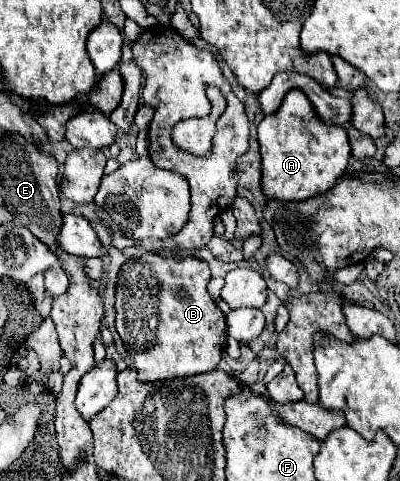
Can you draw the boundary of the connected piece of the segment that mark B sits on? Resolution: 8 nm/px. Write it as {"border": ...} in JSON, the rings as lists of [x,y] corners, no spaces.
{"border":[[[145,253],[131,257],[119,271],[117,281],[117,333],[121,335],[129,359],[137,369],[139,381],[163,381],[175,377],[189,377],[205,371],[213,371],[223,357],[227,341],[227,325],[223,311],[215,305],[207,293],[209,265],[197,257],[165,257],[157,253]]]}

